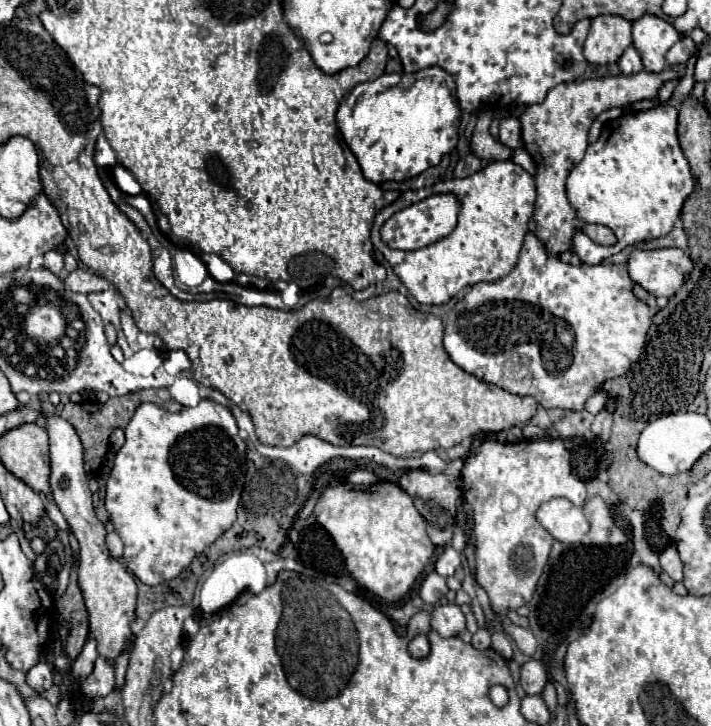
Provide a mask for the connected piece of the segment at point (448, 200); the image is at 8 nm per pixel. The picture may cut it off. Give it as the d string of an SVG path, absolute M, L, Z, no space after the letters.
M435 195L435 197L427 197L403 211L397 211L381 229L381 237L383 241L391 247L391 249L403 249L403 251L411 251L411 249L421 249L437 239L447 237L455 225L457 225L457 213L459 213L459 201L455 195Z

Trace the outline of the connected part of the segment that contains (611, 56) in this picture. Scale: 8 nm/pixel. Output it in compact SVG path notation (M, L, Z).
M599 15L591 21L585 41L585 59L591 65L615 63L631 43L631 23L627 19Z

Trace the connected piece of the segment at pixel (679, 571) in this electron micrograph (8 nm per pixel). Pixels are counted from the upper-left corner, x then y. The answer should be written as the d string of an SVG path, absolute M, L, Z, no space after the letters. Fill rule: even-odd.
M673 545L667 547L667 549L659 555L659 559L661 559L661 569L663 569L673 581L681 581L681 579L683 579L683 563L681 563L679 553L677 553L677 549L675 549Z

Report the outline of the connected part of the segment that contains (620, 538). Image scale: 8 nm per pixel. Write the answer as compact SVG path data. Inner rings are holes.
M593 497L583 507L585 517L591 525L589 539L593 545L623 545L627 535L621 527L615 525L607 503L601 497Z

